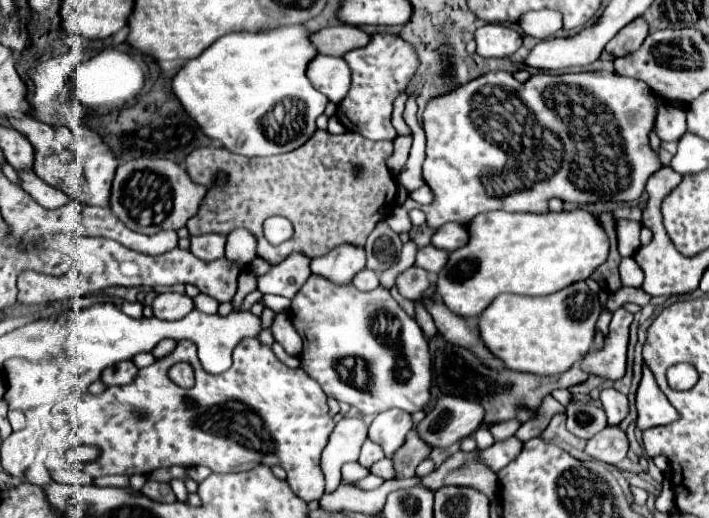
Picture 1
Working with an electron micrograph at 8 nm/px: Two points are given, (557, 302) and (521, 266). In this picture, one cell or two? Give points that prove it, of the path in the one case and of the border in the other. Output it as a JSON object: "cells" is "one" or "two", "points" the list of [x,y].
{"cells":"two","points":[[476,319],[483,314],[498,295],[548,296],[578,281],[585,281]]}

